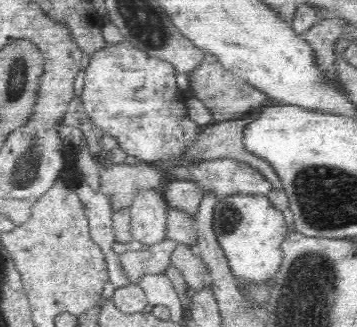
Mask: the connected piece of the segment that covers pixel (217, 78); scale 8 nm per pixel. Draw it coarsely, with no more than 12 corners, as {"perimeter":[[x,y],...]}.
{"perimeter":[[215,55],[189,73],[189,90],[215,121],[241,119],[269,95]]}

